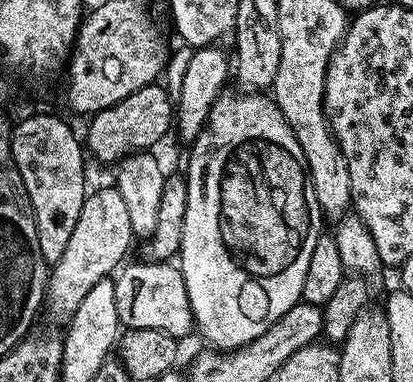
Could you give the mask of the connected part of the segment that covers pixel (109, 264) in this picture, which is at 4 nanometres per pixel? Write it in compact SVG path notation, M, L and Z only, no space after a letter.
M114 186L99 188L96 192L94 189L81 206L81 218L77 218L77 226L73 226L73 234L65 245L61 258L50 269L45 293L45 312L55 320L70 321L77 306L81 306L85 294L89 294L89 290L93 290L97 282L108 279L128 259L126 256L131 243L133 237L129 213L119 191Z

